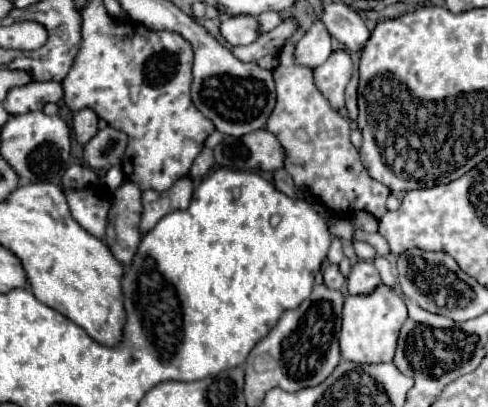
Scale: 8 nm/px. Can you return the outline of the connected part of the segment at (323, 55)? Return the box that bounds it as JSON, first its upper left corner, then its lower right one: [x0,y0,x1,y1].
[296,20,332,68]

